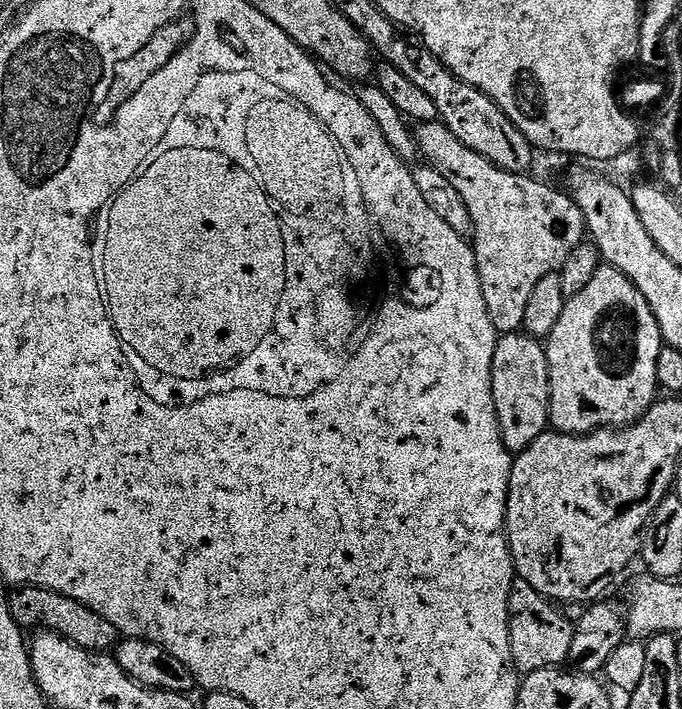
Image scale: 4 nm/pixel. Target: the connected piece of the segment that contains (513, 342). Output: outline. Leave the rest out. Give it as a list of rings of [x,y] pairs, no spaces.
[[[509,332],[496,341],[492,393],[504,444],[519,454],[550,428],[550,370],[545,345],[535,336]]]

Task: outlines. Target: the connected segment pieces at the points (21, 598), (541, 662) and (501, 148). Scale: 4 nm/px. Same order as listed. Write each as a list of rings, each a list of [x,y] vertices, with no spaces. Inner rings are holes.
[[[24,586],[17,592],[20,593],[17,596],[15,593],[11,597],[10,603],[12,616],[21,629],[32,628],[31,630],[56,632],[59,636],[64,636],[70,642],[91,652],[107,653],[109,650],[115,649],[118,643],[118,633],[114,622],[106,622],[106,618],[102,618],[102,614],[90,610],[82,602],[35,586]]]
[[[519,578],[513,579],[508,603],[508,625],[512,663],[515,664],[517,673],[527,674],[543,668],[554,668],[568,660],[574,624],[556,608],[559,607],[547,596],[534,590],[534,586]]]
[[[424,64],[424,72],[428,72],[428,88],[432,88],[432,92],[440,88],[440,92],[436,92],[436,96],[440,96],[436,105],[440,108],[442,122],[461,142],[507,172],[524,174],[529,171],[534,155],[532,145],[516,129],[512,119],[485,92],[463,84],[455,76],[436,76],[436,72],[432,72],[432,64]]]

